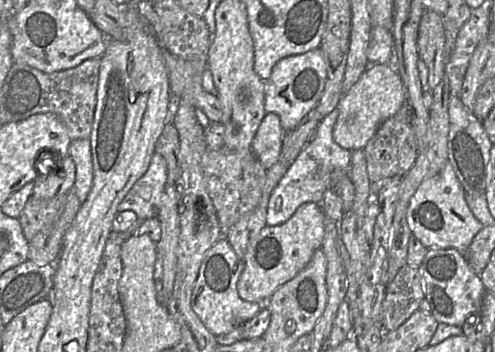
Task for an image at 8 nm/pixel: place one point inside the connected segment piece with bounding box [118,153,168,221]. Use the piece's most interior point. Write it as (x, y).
(144, 198)

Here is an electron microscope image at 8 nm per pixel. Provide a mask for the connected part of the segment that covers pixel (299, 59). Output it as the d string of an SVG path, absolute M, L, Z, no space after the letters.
M320 48L308 51L304 54L287 56L278 61L272 69L269 79L264 87L264 109L265 113L274 113L280 119L284 131L292 131L306 114L316 107L320 100L326 81L326 64Z

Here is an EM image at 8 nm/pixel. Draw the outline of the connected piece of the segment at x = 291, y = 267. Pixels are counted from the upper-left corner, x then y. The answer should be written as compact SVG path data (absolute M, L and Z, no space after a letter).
M318 203L301 205L292 217L277 226L265 226L249 244L244 257L244 269L237 291L247 302L268 301L274 292L296 277L310 262L316 250L323 244L325 215Z

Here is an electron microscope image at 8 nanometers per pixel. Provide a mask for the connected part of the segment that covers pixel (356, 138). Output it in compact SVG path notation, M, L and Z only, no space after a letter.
M371 64L341 98L332 136L336 144L350 152L363 149L380 125L395 116L406 103L403 82L392 65Z

